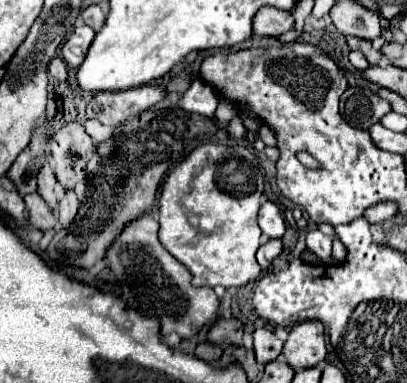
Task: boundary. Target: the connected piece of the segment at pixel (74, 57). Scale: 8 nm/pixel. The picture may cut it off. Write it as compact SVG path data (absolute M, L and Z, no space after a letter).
M82 25L82 27L76 27L74 33L70 35L70 39L62 45L62 57L68 65L72 67L78 67L82 65L86 53L88 53L88 47L94 39L94 31L88 27L88 25Z

